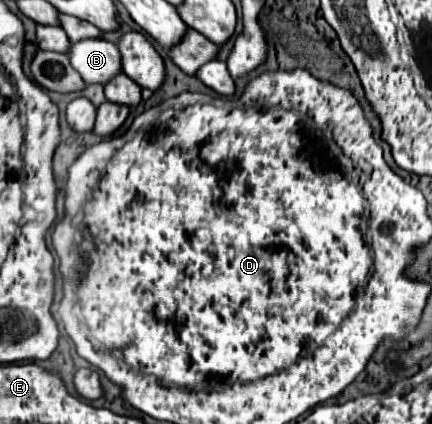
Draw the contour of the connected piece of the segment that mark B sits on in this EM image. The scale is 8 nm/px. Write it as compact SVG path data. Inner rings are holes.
M86 38L74 42L66 54L72 68L76 68L86 84L106 84L122 70L116 44L102 38Z

